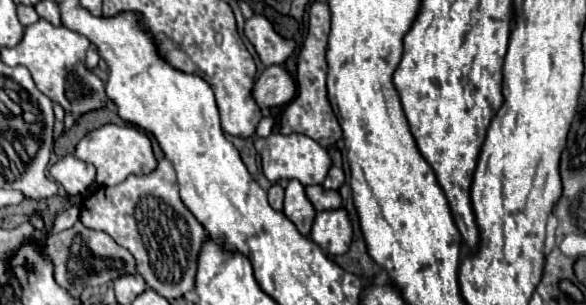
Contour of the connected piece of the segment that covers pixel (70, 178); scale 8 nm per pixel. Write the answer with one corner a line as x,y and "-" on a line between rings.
75,155
59,159
49,173
67,191
67,195
81,195
95,183
95,167
79,161

